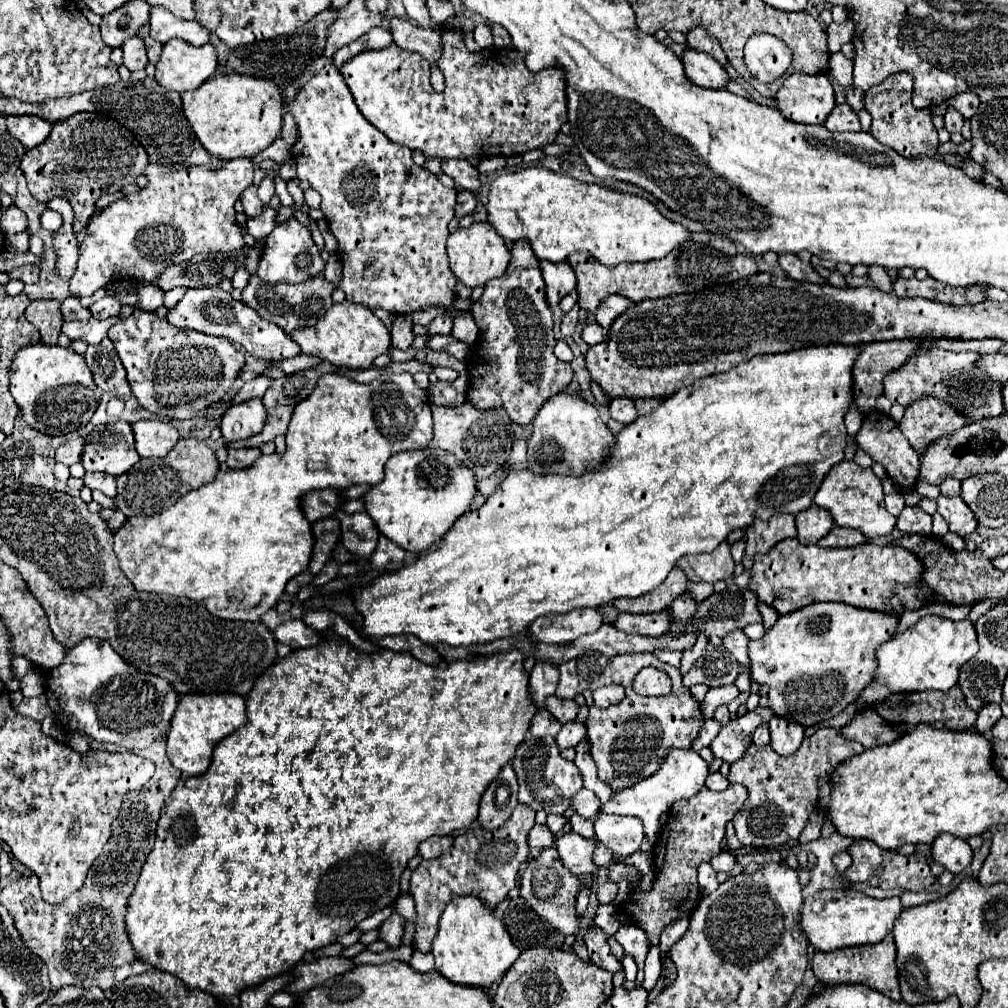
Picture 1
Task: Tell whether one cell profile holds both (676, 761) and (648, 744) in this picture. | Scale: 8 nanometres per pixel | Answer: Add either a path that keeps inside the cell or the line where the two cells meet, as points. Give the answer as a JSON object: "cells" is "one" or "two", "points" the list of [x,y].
{"cells":"two","points":[[636,783],[639,783],[642,779],[647,779],[650,775],[654,775],[656,771],[659,771],[661,764],[671,750],[692,748]]}

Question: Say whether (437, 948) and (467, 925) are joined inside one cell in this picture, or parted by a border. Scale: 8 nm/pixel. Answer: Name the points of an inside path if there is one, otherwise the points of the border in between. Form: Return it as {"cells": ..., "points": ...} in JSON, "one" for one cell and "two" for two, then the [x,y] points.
{"cells":"one","points":[[456,928]]}

